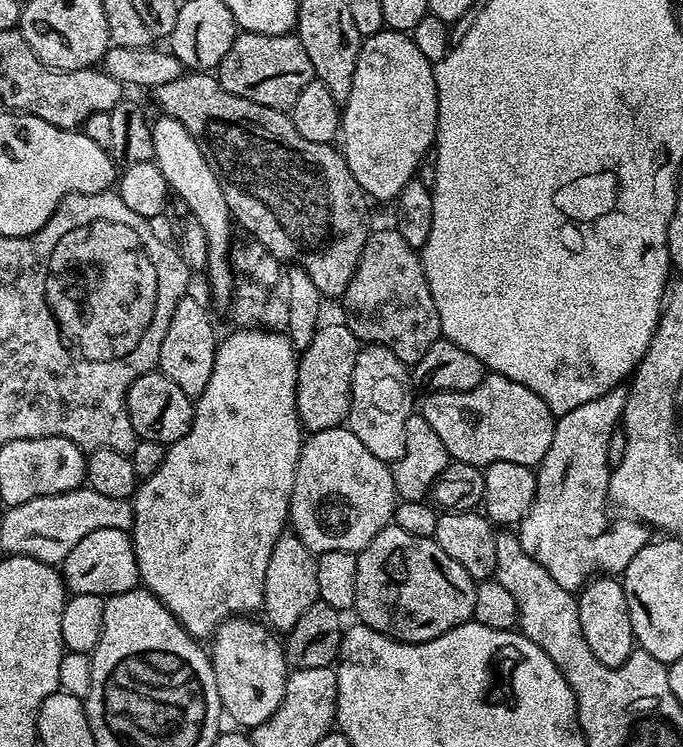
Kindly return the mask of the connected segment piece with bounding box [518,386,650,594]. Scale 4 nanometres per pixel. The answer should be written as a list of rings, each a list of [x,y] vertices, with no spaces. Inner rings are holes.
[[[627,387],[610,389],[606,394],[594,398],[594,402],[586,402],[586,406],[578,406],[578,410],[563,413],[557,419],[554,430],[554,442],[550,442],[550,450],[546,450],[546,458],[535,469],[536,493],[534,502],[526,514],[526,518],[518,525],[518,535],[522,548],[534,562],[539,562],[562,586],[562,590],[573,594],[579,593],[589,580],[601,574],[619,577],[630,566],[634,554],[642,550],[650,542],[650,529],[639,520],[620,518],[608,524],[608,451],[610,450],[610,434],[617,431],[624,414],[624,399],[628,396]]]

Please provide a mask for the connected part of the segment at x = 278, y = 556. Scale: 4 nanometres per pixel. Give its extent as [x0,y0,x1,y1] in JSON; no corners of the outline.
[263,534,319,634]

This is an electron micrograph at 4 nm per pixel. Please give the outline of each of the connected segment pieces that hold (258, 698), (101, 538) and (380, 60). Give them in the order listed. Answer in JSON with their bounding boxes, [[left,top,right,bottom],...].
[[210,618,290,730],[62,530,141,598],[342,30,438,201]]

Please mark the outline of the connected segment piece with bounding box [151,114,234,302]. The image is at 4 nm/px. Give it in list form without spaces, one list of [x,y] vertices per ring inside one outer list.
[[[160,114],[157,117],[157,120],[155,117],[151,121],[151,125],[154,138],[154,159],[158,170],[162,170],[162,178],[166,178],[171,195],[175,199],[177,196],[188,207],[187,215],[196,220],[198,226],[202,226],[206,234],[208,243],[206,273],[208,272],[208,284],[212,287],[213,298],[225,300],[225,302],[231,301],[234,296],[234,283],[232,284],[234,269],[230,263],[230,249],[234,243],[234,235],[232,236],[234,221],[230,206],[226,206],[226,194],[222,194],[222,186],[214,170],[210,162],[206,162],[190,130],[186,130],[182,122],[169,116]]]

